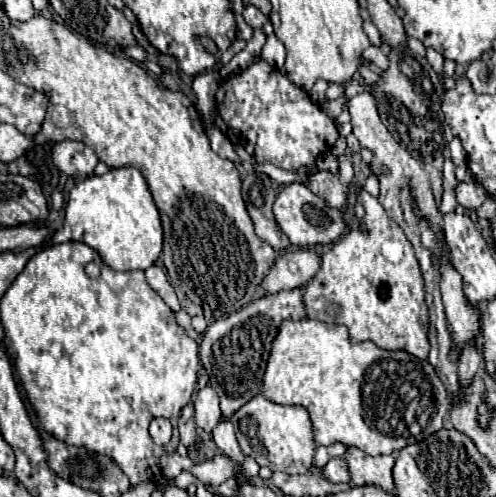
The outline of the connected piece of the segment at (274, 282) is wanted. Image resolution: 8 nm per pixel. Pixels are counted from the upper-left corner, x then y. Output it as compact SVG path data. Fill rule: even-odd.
M292 248L286 250L264 276L260 288L264 294L274 294L280 290L292 290L306 286L320 268L320 258L310 250Z

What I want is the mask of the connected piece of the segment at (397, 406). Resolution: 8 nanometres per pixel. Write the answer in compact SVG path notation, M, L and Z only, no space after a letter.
M286 320L282 324L264 374L264 396L278 404L300 404L310 412L316 444L328 446L334 442L356 446L370 456L392 454L408 444L422 442L444 426L450 414L448 392L430 366L404 350L382 350L374 342L354 344L348 338L348 328L318 320Z

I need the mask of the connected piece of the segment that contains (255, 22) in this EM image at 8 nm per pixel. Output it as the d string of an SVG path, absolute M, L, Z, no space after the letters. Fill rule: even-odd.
M246 6L244 12L242 12L242 16L244 16L244 20L246 20L252 28L262 28L262 26L268 22L268 18L266 18L258 8L254 8L254 6Z

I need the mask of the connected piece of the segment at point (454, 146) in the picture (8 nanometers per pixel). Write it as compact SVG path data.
M454 138L454 140L450 142L450 156L452 156L452 162L454 162L456 166L460 166L460 164L466 162L466 152L464 152L464 148L462 148L460 138Z

